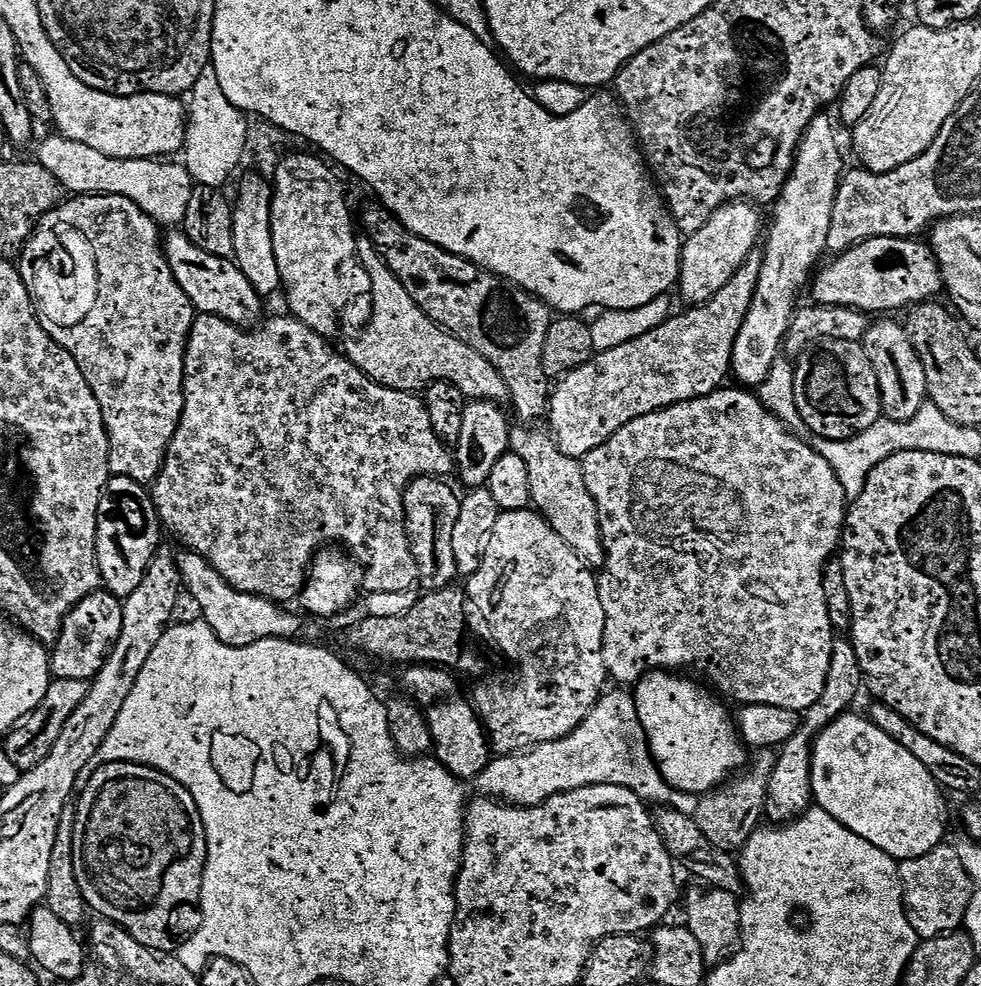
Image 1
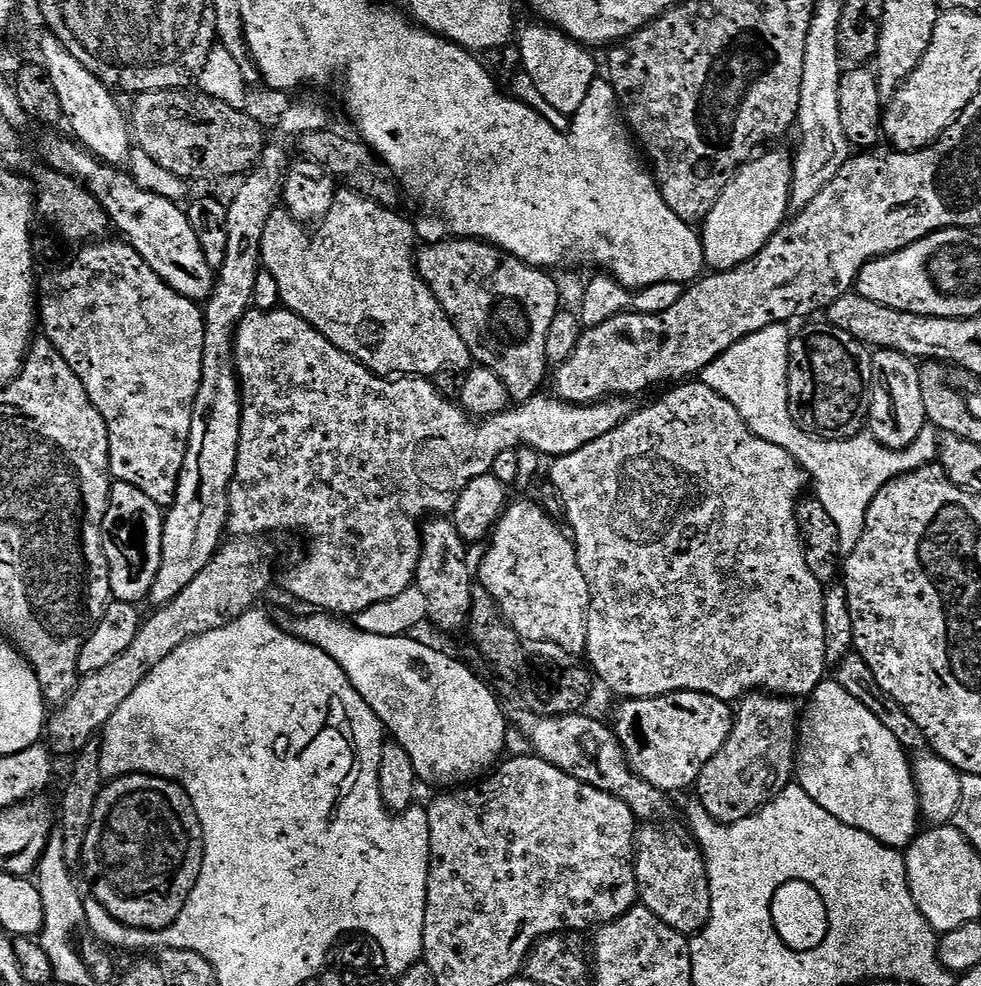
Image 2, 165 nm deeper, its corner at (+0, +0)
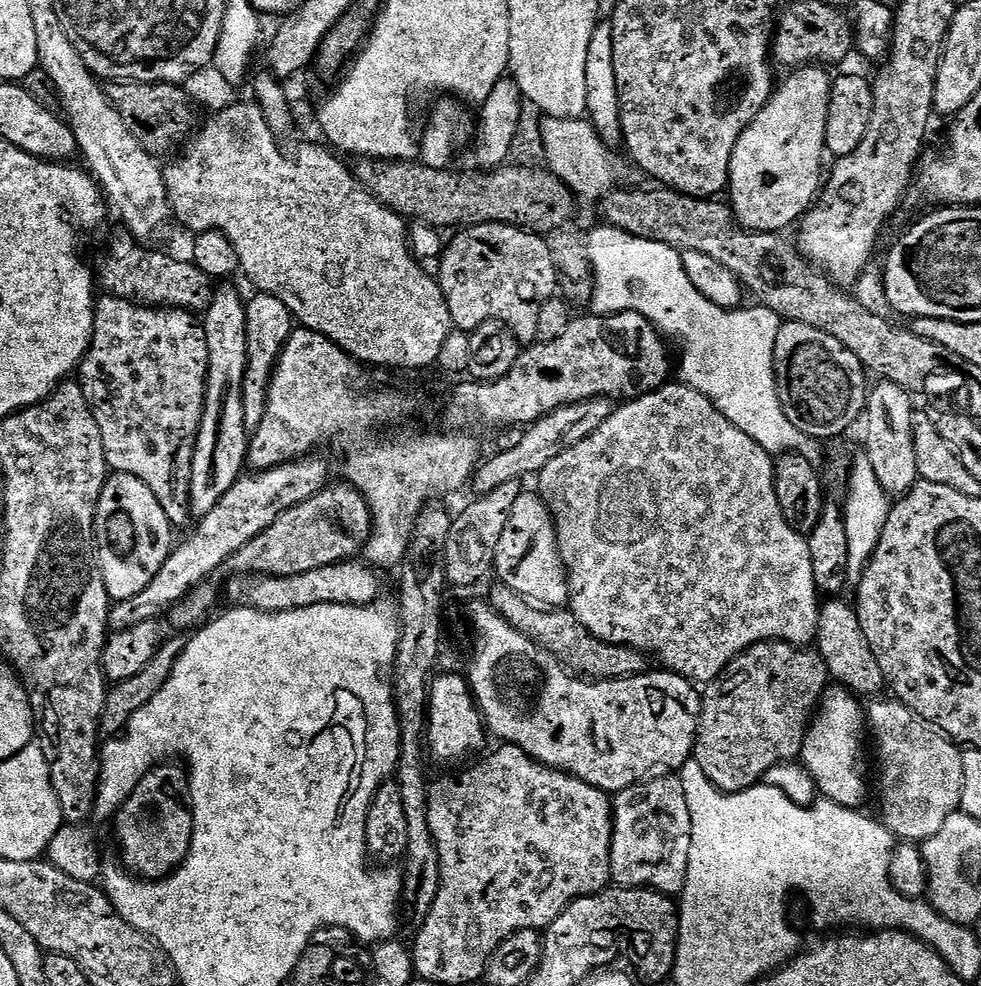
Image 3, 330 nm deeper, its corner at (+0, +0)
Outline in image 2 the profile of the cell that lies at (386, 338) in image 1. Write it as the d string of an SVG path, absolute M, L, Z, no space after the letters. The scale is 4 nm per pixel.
M337 191L330 210L315 225L316 233L308 240L303 223L294 219L287 210L270 214L260 242L260 263L278 282L280 304L287 311L301 316L314 326L338 350L353 356L359 364L371 368L381 378L410 376L432 378L447 368L471 369L474 361L462 334L452 325L431 290L417 272L412 240L417 239L411 219L399 216L399 211L383 208L357 192Z

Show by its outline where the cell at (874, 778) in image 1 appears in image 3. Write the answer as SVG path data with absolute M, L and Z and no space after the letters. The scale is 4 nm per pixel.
M839 686L829 687L828 691L824 693L824 699L820 701L819 709L812 721L808 726L808 733L804 735L804 745L799 754L799 759L802 761L802 767L812 776L814 783L816 783L816 791L824 800L832 800L838 806L843 808L855 808L857 810L863 809L864 803L868 800L868 764L864 761L864 736L866 740L866 712L862 707L860 708L861 701L857 699L853 693L849 692L846 688Z

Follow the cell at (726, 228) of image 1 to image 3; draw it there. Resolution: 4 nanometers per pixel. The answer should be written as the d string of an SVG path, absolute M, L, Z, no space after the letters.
M801 66L784 80L784 85L777 87L768 105L763 108L746 126L746 130L738 138L734 146L734 154L730 158L728 182L732 200L730 207L739 227L749 232L783 233L797 223L804 213L812 207L822 188L822 177L826 172L824 156L826 157L826 118L830 106L833 77L827 76L820 66Z

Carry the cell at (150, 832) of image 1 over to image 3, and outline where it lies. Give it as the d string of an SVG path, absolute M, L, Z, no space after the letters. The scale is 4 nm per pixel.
M183 767L164 768L160 772L160 788L145 787L133 793L129 800L121 805L120 811L114 817L116 840L120 843L119 859L133 876L145 880L162 880L171 876L184 863L188 851L192 849L192 809L185 793L180 793L176 788L184 790L187 786L188 778Z

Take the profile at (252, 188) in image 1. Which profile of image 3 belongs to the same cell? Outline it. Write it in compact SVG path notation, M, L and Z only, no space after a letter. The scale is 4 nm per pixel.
M258 292L253 300L245 303L246 312L246 348L247 370L243 380L243 420L250 432L261 426L262 418L266 414L266 402L268 401L269 382L275 372L275 366L285 348L286 342L294 331L294 317L285 303L274 295L266 295Z

